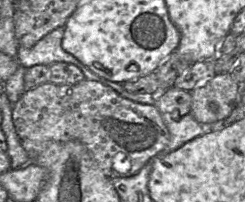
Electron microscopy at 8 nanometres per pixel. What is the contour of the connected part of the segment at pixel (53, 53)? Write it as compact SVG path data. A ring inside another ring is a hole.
M58 27L41 38L30 48L19 47L17 59L21 66L31 68L35 65L50 66L56 62L66 62L76 65L87 80L96 81L111 87L122 97L145 105L155 106L157 102L156 94L133 94L128 92L122 84L109 81L93 73L88 67L81 63L75 56L66 52L62 48L62 38L65 28Z

